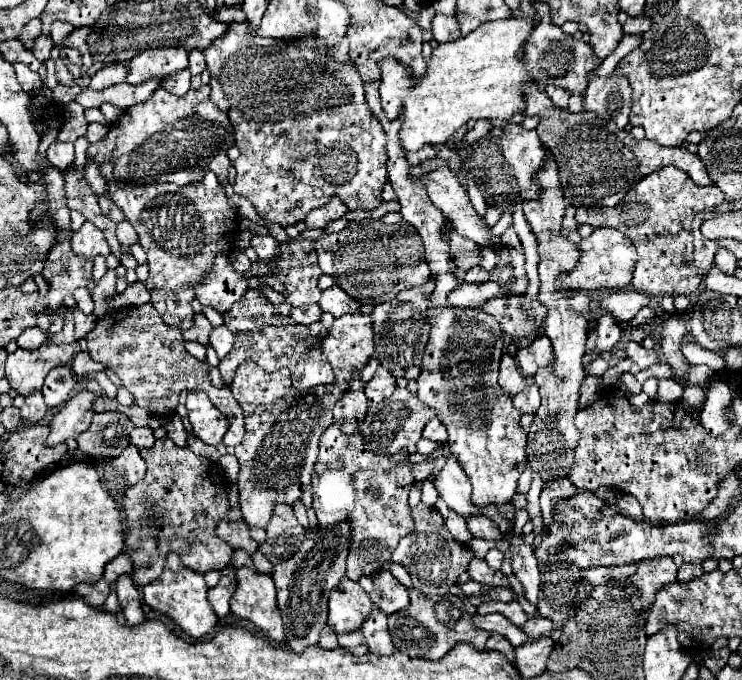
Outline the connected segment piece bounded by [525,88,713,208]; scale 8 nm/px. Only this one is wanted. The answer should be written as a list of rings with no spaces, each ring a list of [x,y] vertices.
[[[529,88],[529,92],[525,92],[525,100],[527,100],[525,114],[539,116],[539,124],[535,130],[541,142],[549,148],[553,160],[557,162],[563,194],[567,200],[571,200],[575,208],[579,206],[601,208],[621,204],[623,196],[633,188],[633,184],[637,184],[649,172],[663,168],[667,164],[685,170],[701,186],[713,184],[699,156],[691,154],[687,148],[661,146],[647,138],[637,140],[631,136],[629,130],[617,128],[613,120],[603,120],[595,112],[583,110],[579,114],[573,114],[563,108],[557,108],[539,88]]]

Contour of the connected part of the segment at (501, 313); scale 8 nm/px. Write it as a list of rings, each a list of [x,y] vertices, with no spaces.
[[[525,294],[495,296],[483,304],[483,310],[491,314],[513,340],[539,332],[547,318],[547,308],[543,308],[539,300],[531,300]]]

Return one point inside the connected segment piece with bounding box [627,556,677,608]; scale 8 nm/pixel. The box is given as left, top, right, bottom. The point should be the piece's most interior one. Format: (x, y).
(654, 573)

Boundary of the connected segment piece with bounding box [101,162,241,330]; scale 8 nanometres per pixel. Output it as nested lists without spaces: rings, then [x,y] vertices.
[[[101,164],[111,192],[111,200],[125,212],[125,218],[133,224],[139,244],[147,252],[149,278],[145,282],[151,304],[163,322],[171,328],[191,328],[195,312],[191,302],[195,300],[193,286],[201,284],[207,272],[213,268],[213,260],[221,254],[229,256],[235,248],[239,230],[239,214],[229,206],[225,190],[219,186],[217,176],[209,172],[201,182],[187,186],[177,184],[153,184],[153,186],[119,186],[113,180],[113,164]]]

